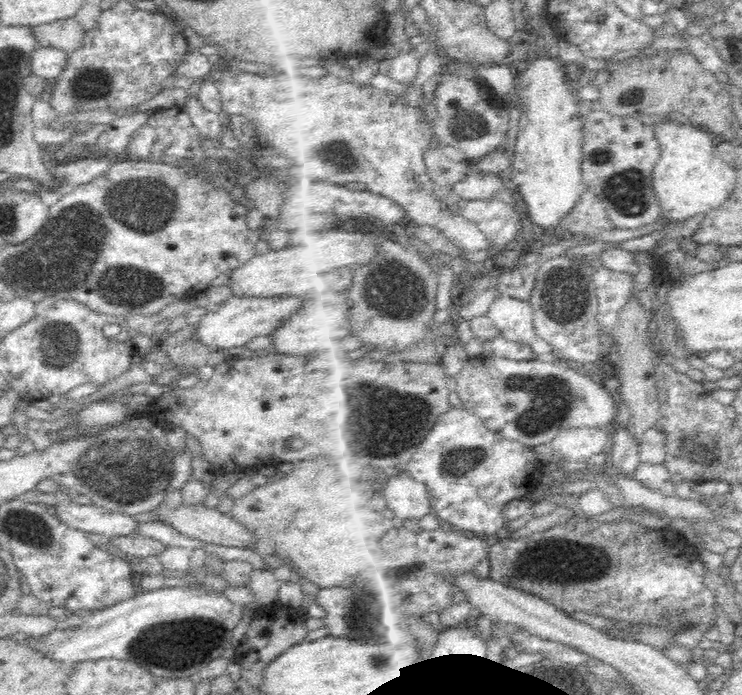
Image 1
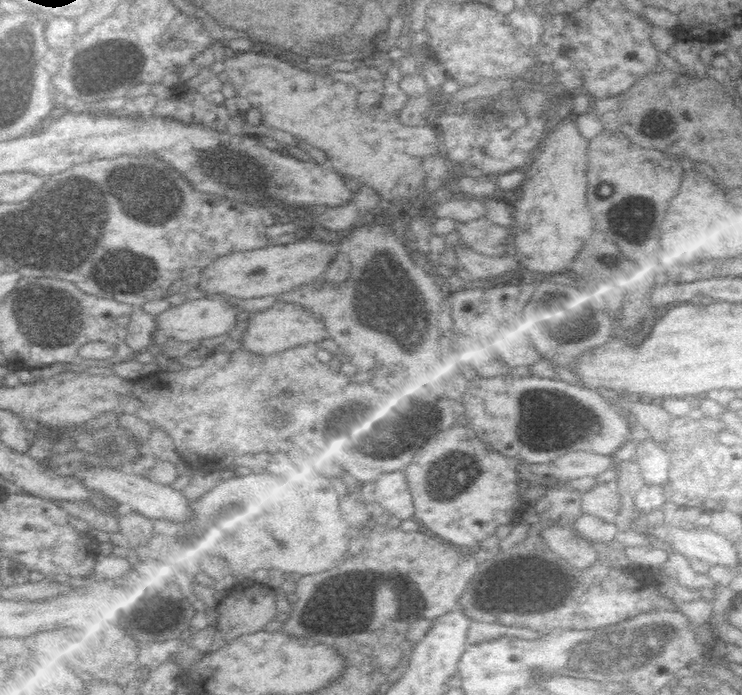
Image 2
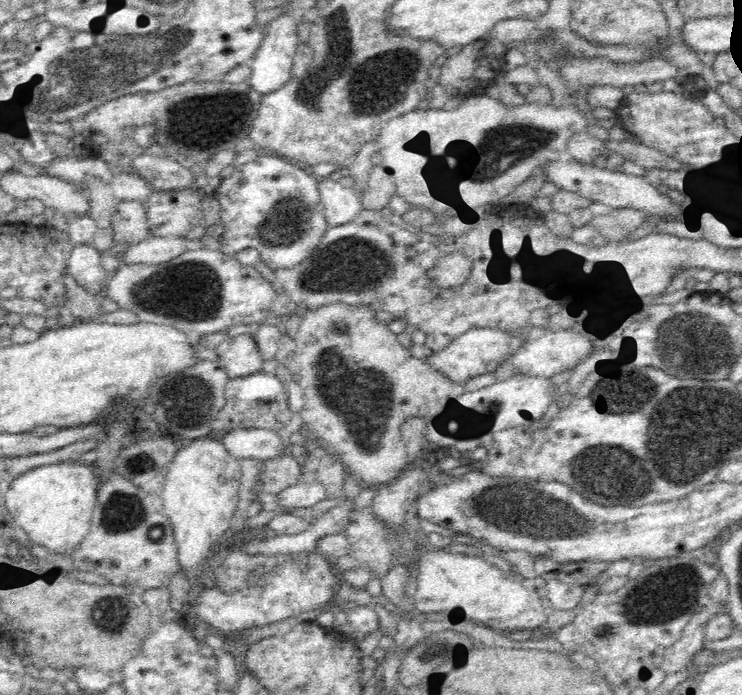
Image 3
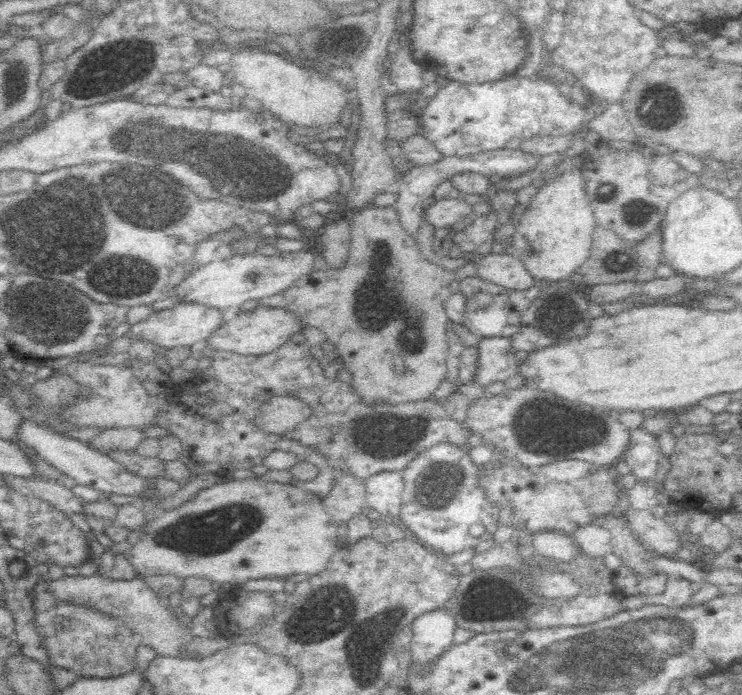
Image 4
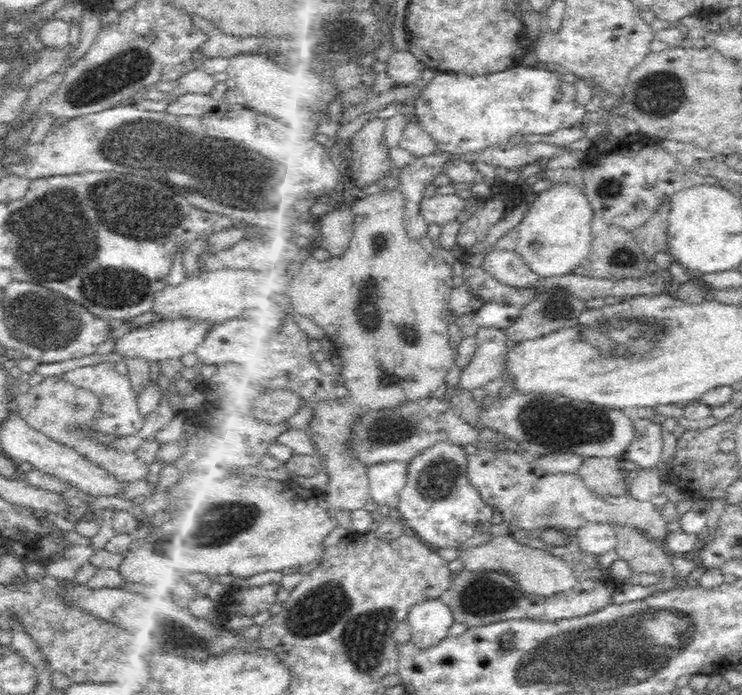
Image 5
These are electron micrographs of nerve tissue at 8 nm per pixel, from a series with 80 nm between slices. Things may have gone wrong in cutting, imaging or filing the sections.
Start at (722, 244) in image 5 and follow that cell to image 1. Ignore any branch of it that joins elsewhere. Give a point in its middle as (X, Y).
(688, 180)

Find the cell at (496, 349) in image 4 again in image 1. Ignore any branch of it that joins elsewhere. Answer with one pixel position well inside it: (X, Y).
(514, 317)

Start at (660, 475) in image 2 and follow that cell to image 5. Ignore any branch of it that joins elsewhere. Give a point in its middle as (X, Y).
(646, 450)

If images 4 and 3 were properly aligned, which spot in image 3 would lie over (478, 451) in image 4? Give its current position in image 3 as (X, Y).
(252, 258)

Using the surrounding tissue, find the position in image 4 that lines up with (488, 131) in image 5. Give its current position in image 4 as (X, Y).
(486, 138)

